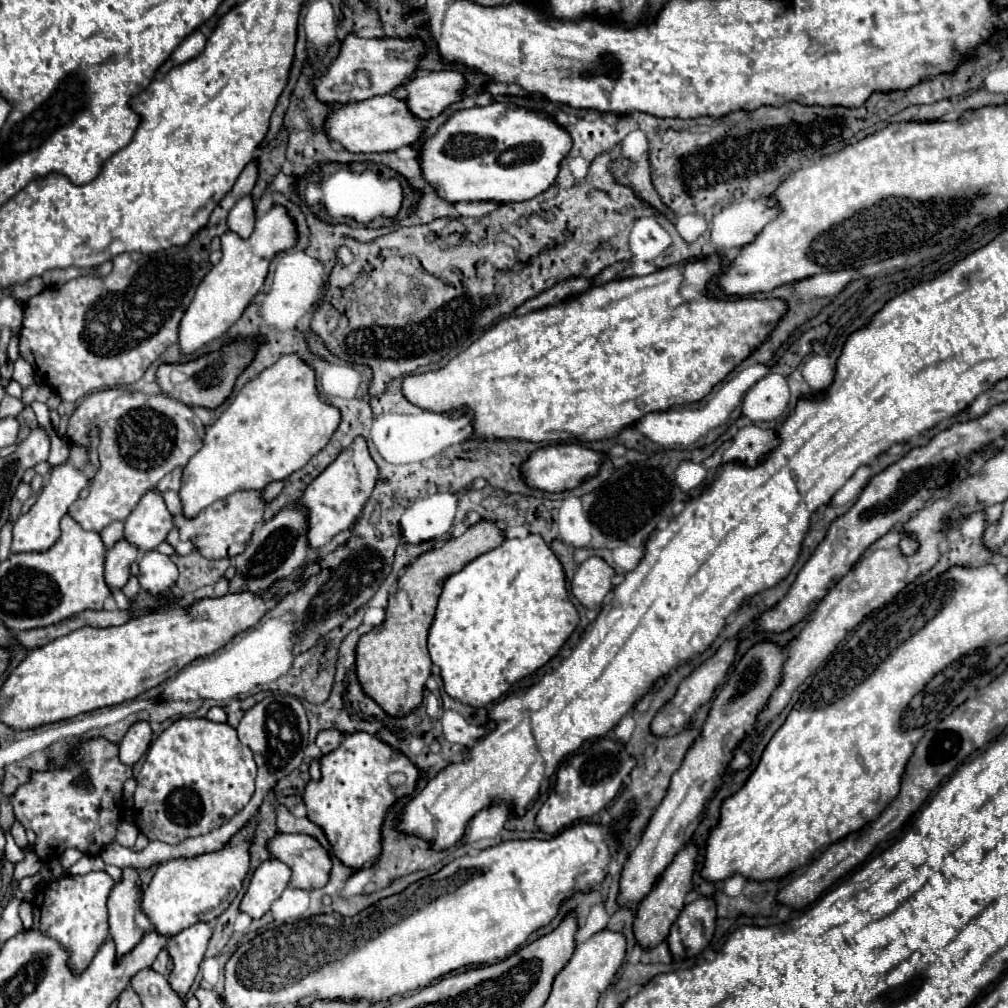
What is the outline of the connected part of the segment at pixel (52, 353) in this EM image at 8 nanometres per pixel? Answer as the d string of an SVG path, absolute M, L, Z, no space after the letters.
M250 162L240 178L236 180L234 188L222 198L222 202L214 208L208 224L184 246L174 246L160 254L140 254L128 252L118 254L114 258L114 270L100 278L92 280L92 276L80 276L60 286L46 286L40 294L32 296L24 304L24 322L20 330L20 356L34 368L36 378L42 384L48 384L64 402L76 402L78 398L96 392L104 386L122 386L138 382L148 366L158 360L168 346L178 342L178 320L182 312L190 306L202 276L212 268L208 260L210 242L214 236L222 236L226 228L226 216L232 206L246 194L252 192L256 184L256 162Z

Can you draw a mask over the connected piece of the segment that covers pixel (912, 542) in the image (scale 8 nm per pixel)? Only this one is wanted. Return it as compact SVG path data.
M904 534L904 538L900 540L900 552L902 552L902 556L912 556L916 550L918 550L918 540L916 540L916 536L912 536L912 534Z

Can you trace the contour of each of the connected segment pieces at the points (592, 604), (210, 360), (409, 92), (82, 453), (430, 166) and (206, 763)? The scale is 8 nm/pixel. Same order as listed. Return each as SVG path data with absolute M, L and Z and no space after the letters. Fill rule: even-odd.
M588 558L580 564L578 572L572 580L572 594L584 602L588 610L600 610L606 594L612 590L612 576L614 570L602 558Z
M236 342L236 344L228 344L226 348L200 356L198 360L186 362L186 364L178 364L178 366L168 366L162 364L158 368L158 384L162 390L166 390L170 394L170 398L184 402L186 406L204 406L204 408L218 408L232 392L234 386L234 376L238 376L238 372L242 372L242 368L246 368L246 364L250 364L250 352L254 352L254 348L250 348L250 342Z
M416 72L402 88L410 114L418 120L430 120L460 100L464 76L460 72Z
M92 432L92 446L90 450L70 446L72 456L68 464L52 468L42 494L38 496L36 504L30 508L28 514L22 514L14 524L14 540L12 540L12 552L46 552L54 542L60 538L60 520L68 512L68 506L78 498L80 490L88 486L88 480L98 470L98 458L96 458L96 446L98 446L98 432Z
M488 104L456 110L418 154L422 178L450 202L518 202L544 192L570 150L568 132L548 118L514 104Z
M180 718L152 742L146 762L136 778L136 824L148 836L148 840L162 840L166 844L178 844L186 838L204 836L214 828L220 828L250 802L254 794L254 776L256 764L252 752L238 740L238 734L230 724L218 724L208 718Z

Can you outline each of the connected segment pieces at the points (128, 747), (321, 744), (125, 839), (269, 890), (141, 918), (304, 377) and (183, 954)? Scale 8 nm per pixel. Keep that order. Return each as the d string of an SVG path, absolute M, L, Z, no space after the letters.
M136 722L128 734L122 738L122 742L118 744L120 748L120 762L134 766L148 750L152 742L152 730L148 722Z
M322 730L318 736L316 736L316 746L322 750L322 754L328 754L332 750L338 748L338 744L342 742L342 734L338 730Z
M122 822L118 826L118 832L116 832L116 842L126 846L126 848L132 848L134 842L136 842L136 836L138 836L138 830L134 824L128 824L128 822Z
M274 858L262 862L256 868L250 886L240 902L240 912L248 914L250 918L262 918L270 910L270 904L280 898L288 882L290 868L286 868L286 864Z
M124 868L122 882L114 884L108 898L110 912L110 938L116 944L116 960L134 950L134 946L150 932L152 924L146 920L146 914L140 908L140 880L138 872L130 872Z
M296 354L282 356L276 364L268 366L268 368L266 368L264 372L260 372L256 378L252 378L250 382L246 382L244 388L242 388L242 390L236 394L236 398L230 402L230 406L222 412L222 416L220 416L212 426L206 428L206 434L204 434L204 440L202 440L202 448L188 460L188 464L186 464L184 470L182 470L182 480L180 480L178 498L180 498L180 502L182 502L182 514L184 514L184 518L188 518L188 520L190 520L190 518L196 518L200 510L204 510L206 506L214 504L216 500L224 500L226 496L230 496L230 494L234 494L234 492L240 492L240 490L262 490L262 488L266 488L272 480L286 480L292 472L296 472L298 468L302 468L316 452L320 452L320 450L328 444L328 440L332 438L332 434L334 434L336 428L338 428L338 420L340 420L338 410L336 410L334 406L326 404L326 400L316 392L316 374L314 374L314 370L312 370L308 364L304 364Z
M194 924L168 940L168 952L174 960L174 970L168 974L168 982L182 1000L196 978L210 940L210 932L210 924Z

